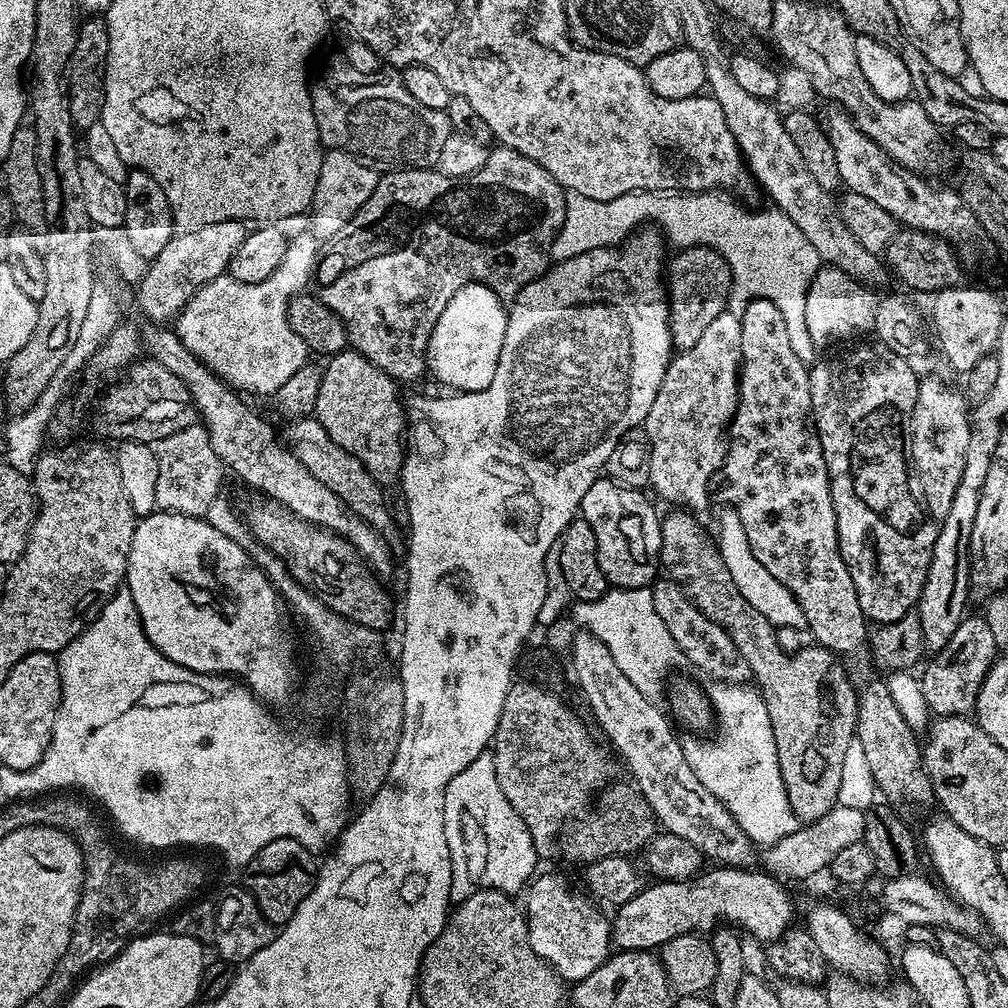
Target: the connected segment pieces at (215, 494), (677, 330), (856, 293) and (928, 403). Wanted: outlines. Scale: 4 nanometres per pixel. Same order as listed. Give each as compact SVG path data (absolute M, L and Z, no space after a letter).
M193 422L189 428L178 430L156 445L158 458L158 494L156 507L161 512L177 512L183 516L207 517L210 506L221 495L220 483L226 466L214 454L214 446L203 423Z
M685 248L679 255L676 281L670 284L670 319L673 345L685 352L698 342L698 338L702 338L706 326L710 326L718 314L729 311L733 273L727 260L713 248Z
M824 268L813 279L806 302L808 332L816 342L864 332L876 323L877 293L840 269Z
M936 376L923 377L910 417L910 464L925 494L929 517L940 522L950 514L954 496L958 494L958 484L962 482L962 472L966 470L966 450L970 446L970 406L961 396L946 381Z

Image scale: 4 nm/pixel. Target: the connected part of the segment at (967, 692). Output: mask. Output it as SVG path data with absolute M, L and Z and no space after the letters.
M965 615L958 630L950 638L950 642L935 653L932 665L919 677L922 694L926 694L929 709L937 717L967 717L976 711L976 700L980 696L980 687L984 676L991 670L998 659L998 641L991 623L980 616Z

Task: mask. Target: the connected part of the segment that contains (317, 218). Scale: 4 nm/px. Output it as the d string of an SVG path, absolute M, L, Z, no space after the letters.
M325 151L322 170L316 183L310 209L313 232L311 235L320 242L328 239L331 241L333 238L339 237L352 223L358 210L362 210L362 206L370 198L370 194L374 194L377 179L377 169L359 157L352 156L349 152Z

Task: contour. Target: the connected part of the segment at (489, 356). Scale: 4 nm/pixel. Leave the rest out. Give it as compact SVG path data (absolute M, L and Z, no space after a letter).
M475 282L462 286L462 290L446 302L446 310L442 310L430 334L426 364L448 390L481 392L494 382L508 325L509 309L506 304L504 308L504 304L505 301L497 296L493 288Z

